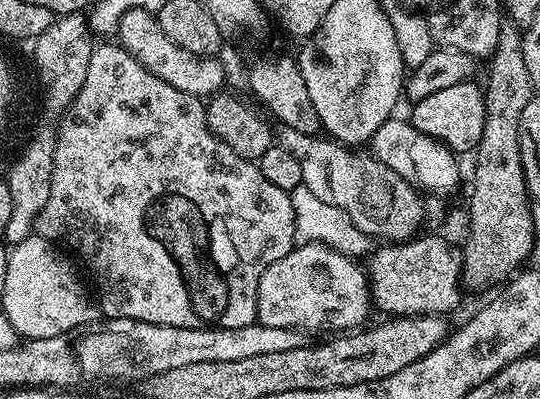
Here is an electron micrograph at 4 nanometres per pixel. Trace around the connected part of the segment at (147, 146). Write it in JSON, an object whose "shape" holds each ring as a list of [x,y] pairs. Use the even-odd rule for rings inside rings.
{"shape":[[[119,43],[113,45],[98,44],[91,55],[91,63],[87,63],[87,77],[83,79],[83,87],[79,95],[75,95],[72,105],[60,118],[61,125],[57,129],[57,146],[55,147],[55,159],[51,171],[51,195],[47,195],[47,207],[39,211],[35,233],[38,237],[46,237],[48,241],[60,243],[62,246],[70,245],[81,256],[80,264],[93,272],[93,281],[97,284],[95,297],[99,302],[99,309],[106,318],[126,317],[143,323],[155,323],[159,325],[159,307],[145,299],[143,295],[135,295],[135,229],[143,229],[147,233],[147,227],[151,229],[153,237],[159,237],[165,251],[171,255],[177,269],[183,273],[185,281],[191,287],[191,305],[195,305],[195,311],[199,311],[201,321],[206,327],[247,327],[257,321],[257,292],[259,291],[259,279],[271,263],[283,259],[295,247],[298,240],[295,231],[295,209],[289,198],[275,183],[263,179],[263,171],[260,164],[243,159],[227,147],[223,139],[219,139],[207,127],[207,115],[205,114],[206,102],[195,95],[187,95],[187,91],[179,91],[171,87],[171,83],[163,83],[159,75],[151,75],[139,59],[135,59]]]}

